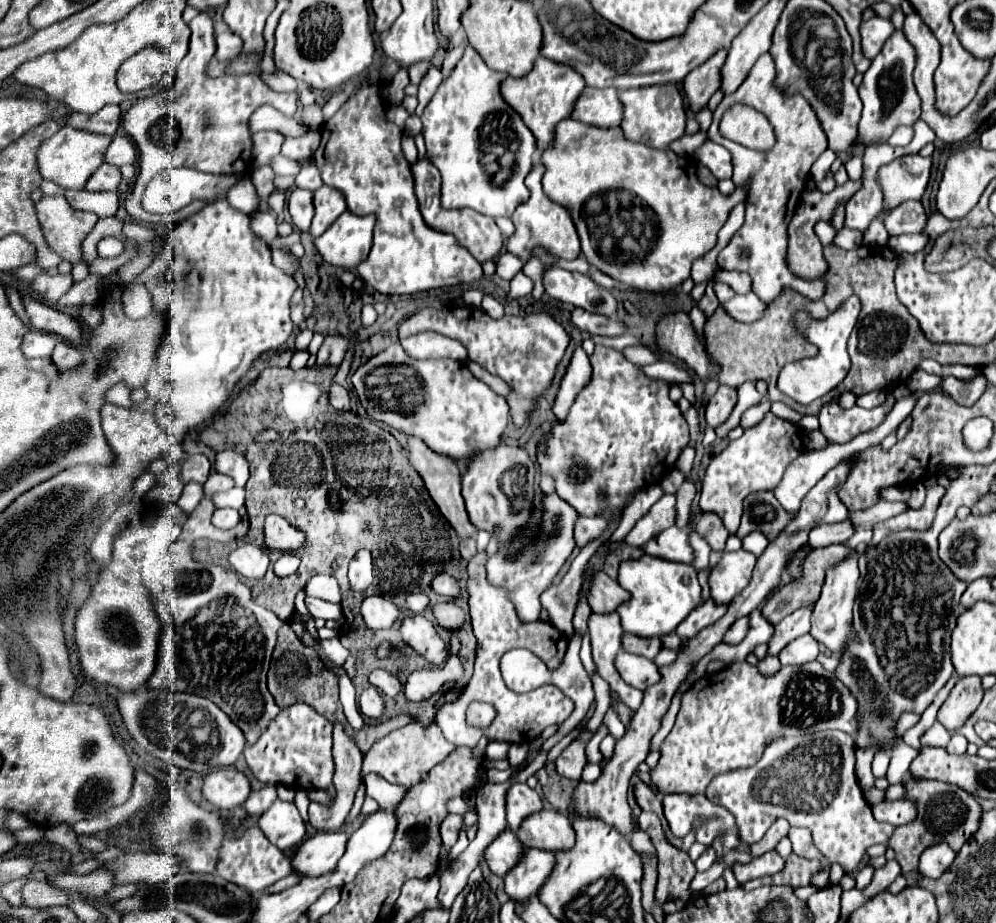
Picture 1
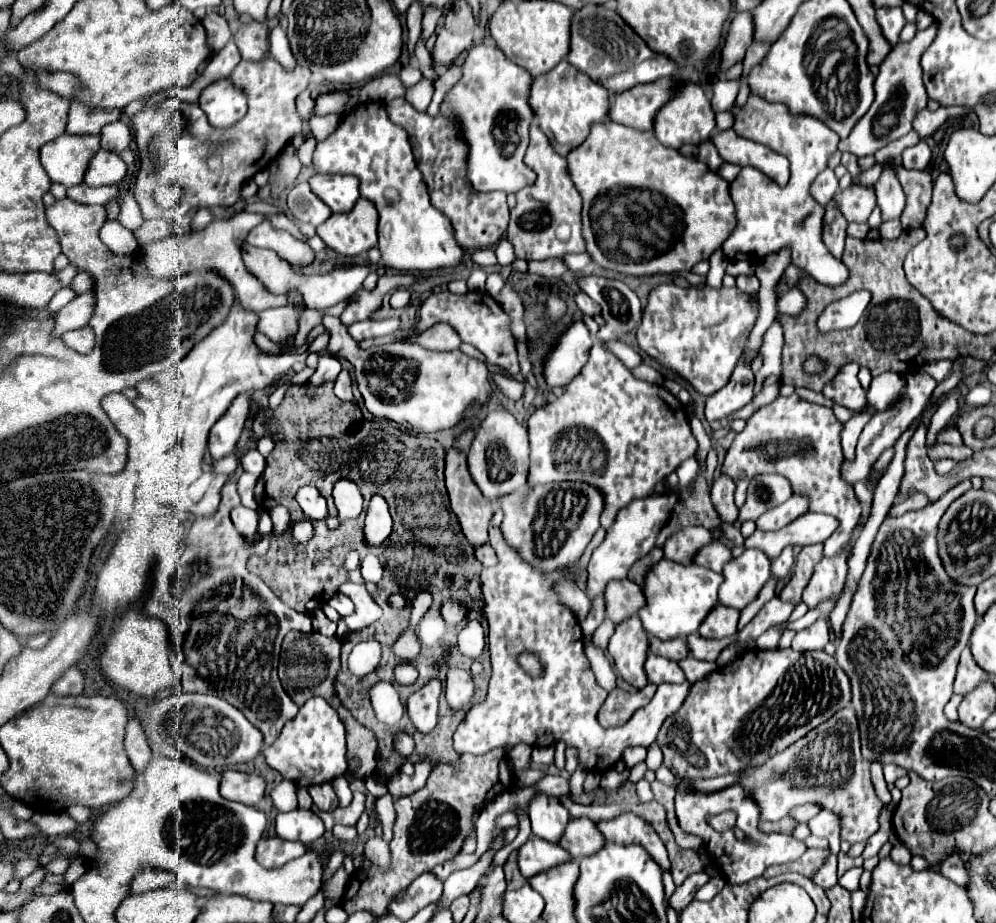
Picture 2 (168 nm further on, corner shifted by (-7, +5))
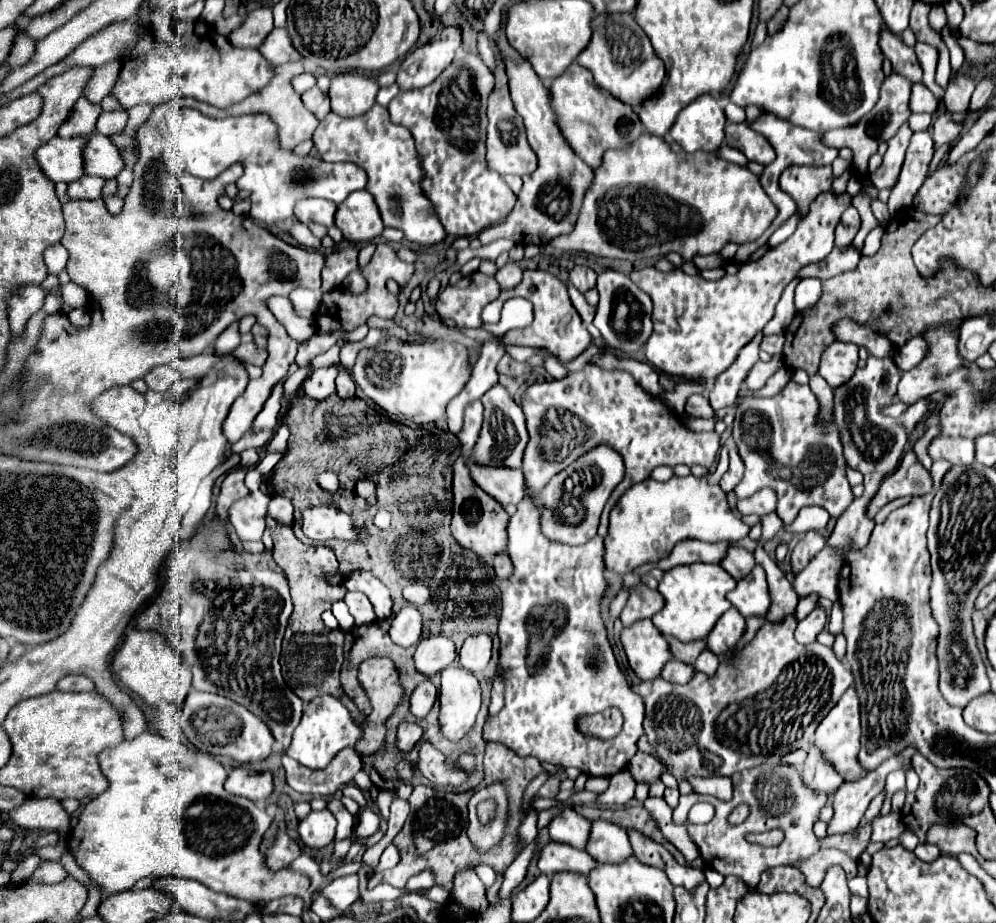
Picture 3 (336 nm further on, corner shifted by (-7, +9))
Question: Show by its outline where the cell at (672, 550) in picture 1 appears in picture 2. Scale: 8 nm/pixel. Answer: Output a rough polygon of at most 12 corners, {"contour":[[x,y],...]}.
{"contour":[[720,540],[696,554],[696,564],[722,572],[732,560],[730,548]]}

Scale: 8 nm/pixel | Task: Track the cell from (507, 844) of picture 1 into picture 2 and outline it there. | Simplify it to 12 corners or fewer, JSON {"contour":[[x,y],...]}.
{"contour":[[532,836],[520,848],[524,878],[572,856],[560,844]]}

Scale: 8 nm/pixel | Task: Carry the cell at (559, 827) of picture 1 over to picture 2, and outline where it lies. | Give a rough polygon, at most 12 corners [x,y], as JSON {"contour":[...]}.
{"contour":[[574,818],[560,840],[576,860],[604,848],[590,818]]}

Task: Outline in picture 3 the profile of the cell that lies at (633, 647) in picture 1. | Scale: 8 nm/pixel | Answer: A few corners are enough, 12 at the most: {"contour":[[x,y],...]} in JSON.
{"contour":[[668,638],[670,652],[676,660],[694,664],[706,648],[704,640],[680,642]]}

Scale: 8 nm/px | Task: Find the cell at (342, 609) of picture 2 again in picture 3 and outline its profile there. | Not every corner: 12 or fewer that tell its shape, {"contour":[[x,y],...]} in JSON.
{"contour":[[348,592],[344,602],[356,624],[376,620],[372,604],[360,592]]}

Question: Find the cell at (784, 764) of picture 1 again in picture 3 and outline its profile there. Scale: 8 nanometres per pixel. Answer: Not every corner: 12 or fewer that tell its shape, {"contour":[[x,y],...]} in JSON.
{"contour":[[848,688],[814,744],[844,778],[860,776],[860,708]]}

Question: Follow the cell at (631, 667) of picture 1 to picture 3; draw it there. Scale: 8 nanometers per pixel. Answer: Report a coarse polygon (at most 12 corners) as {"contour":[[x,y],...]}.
{"contour":[[672,660],[662,668],[668,682],[684,684],[692,678],[692,666]]}

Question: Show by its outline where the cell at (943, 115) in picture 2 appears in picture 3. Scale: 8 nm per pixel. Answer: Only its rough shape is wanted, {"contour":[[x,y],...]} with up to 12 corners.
{"contour":[[912,86],[910,110],[934,114],[938,98],[924,86]]}

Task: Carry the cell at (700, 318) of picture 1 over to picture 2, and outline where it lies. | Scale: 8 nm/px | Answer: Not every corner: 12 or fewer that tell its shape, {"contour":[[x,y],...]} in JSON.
{"contour":[[722,250],[710,256],[706,282],[722,286],[722,276],[728,266]]}

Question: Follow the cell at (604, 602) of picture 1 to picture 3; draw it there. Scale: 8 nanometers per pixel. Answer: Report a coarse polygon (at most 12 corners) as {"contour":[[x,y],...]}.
{"contour":[[642,582],[630,588],[620,614],[624,626],[652,618],[664,598]]}

